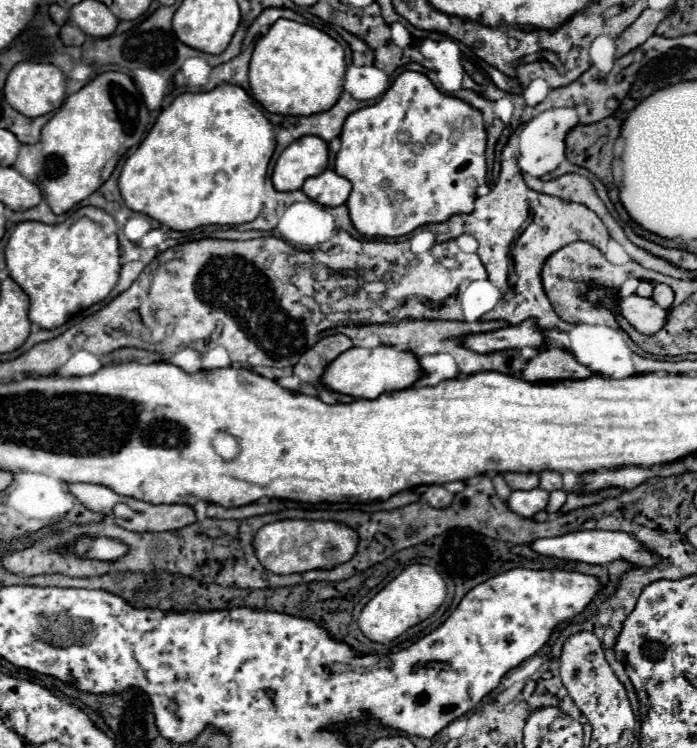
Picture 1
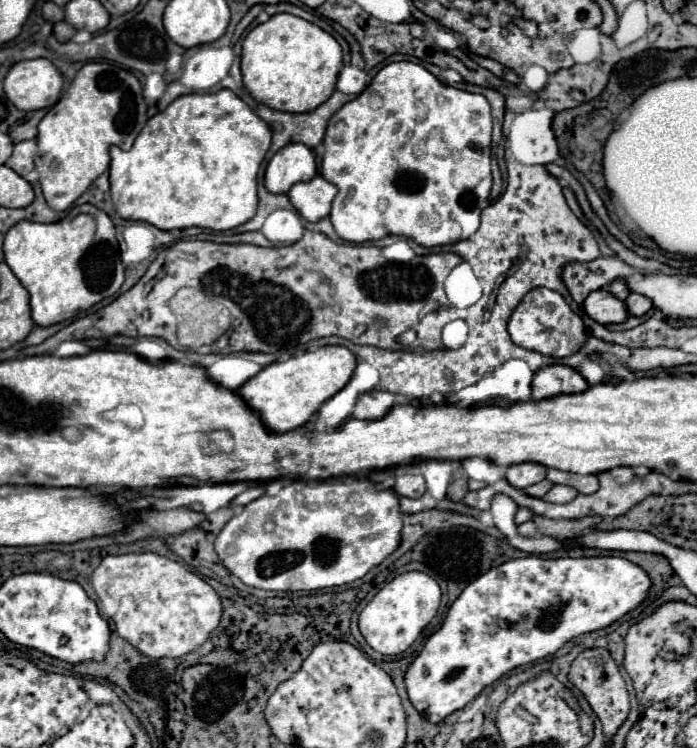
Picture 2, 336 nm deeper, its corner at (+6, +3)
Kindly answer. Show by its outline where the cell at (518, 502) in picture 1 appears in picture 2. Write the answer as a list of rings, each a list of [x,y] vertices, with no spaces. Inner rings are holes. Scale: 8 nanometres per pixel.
[[[553,485],[553,489],[543,499],[551,501],[551,503],[569,503],[575,497],[577,497],[577,489],[569,487],[569,485]]]

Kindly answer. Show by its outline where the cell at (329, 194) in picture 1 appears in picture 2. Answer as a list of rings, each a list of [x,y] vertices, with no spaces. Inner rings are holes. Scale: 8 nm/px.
[[[321,175],[313,177],[307,183],[297,183],[287,193],[291,205],[299,211],[305,221],[319,221],[329,215],[331,201],[337,195],[337,187],[325,181]]]

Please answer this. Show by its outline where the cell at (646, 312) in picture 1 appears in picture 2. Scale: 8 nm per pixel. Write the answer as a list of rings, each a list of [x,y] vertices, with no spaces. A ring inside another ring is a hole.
[[[597,289],[583,301],[583,313],[601,325],[623,323],[627,319],[625,303],[613,297],[609,291]]]

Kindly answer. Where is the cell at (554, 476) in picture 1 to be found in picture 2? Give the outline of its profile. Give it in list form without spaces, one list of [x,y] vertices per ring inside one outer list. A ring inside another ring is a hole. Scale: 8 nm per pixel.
[[[545,479],[545,481],[537,483],[537,485],[527,487],[527,489],[525,489],[525,493],[527,493],[527,495],[531,495],[531,497],[543,497],[543,495],[545,495],[545,493],[547,493],[551,487],[553,487],[553,483]]]

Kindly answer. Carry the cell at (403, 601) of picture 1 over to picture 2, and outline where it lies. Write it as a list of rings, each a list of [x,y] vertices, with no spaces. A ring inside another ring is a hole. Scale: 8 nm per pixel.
[[[409,571],[387,583],[359,615],[359,629],[365,641],[383,655],[399,655],[407,651],[419,633],[435,617],[441,603],[441,589],[433,577],[421,571]]]

